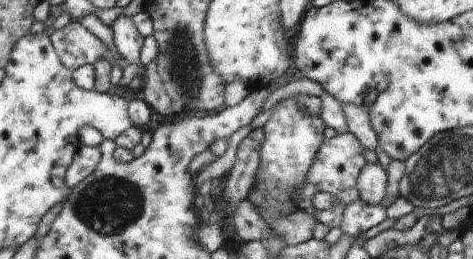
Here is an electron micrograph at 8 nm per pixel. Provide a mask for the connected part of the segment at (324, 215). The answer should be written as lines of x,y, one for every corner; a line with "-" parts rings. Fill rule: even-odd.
341,131
332,138
324,139
320,144
315,158
309,167
307,176
292,190
292,200
297,209
307,211
313,215
317,222
328,226
330,229
339,227
342,219
342,210
360,198
357,188
357,179
361,169
366,165
363,157
364,147
355,135
349,131
-
317,193
325,193
330,197
329,208
320,211
313,206
312,198

